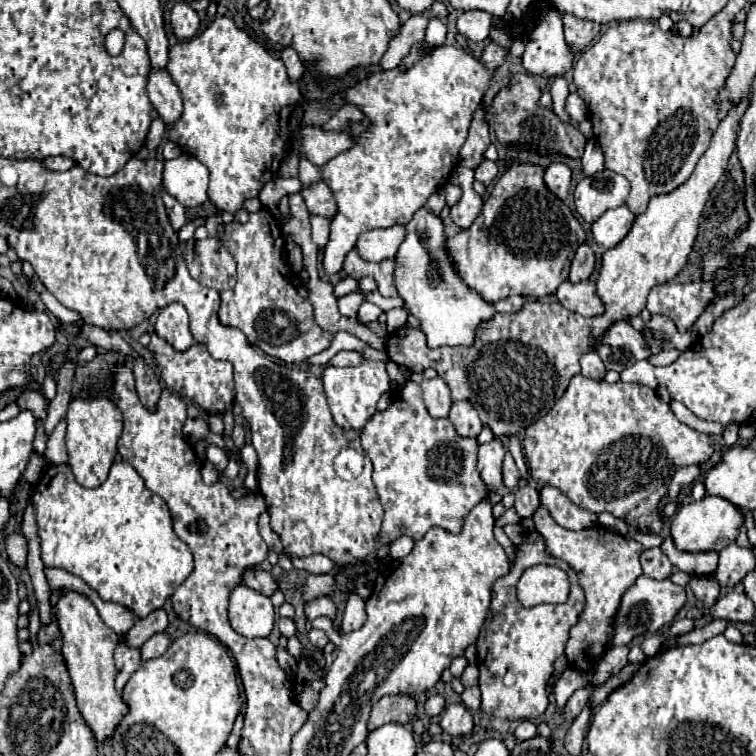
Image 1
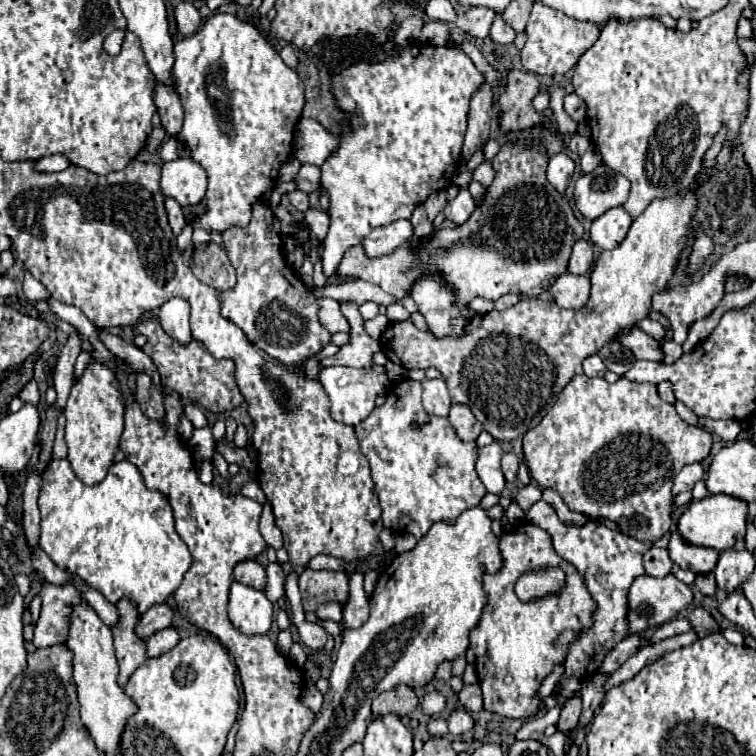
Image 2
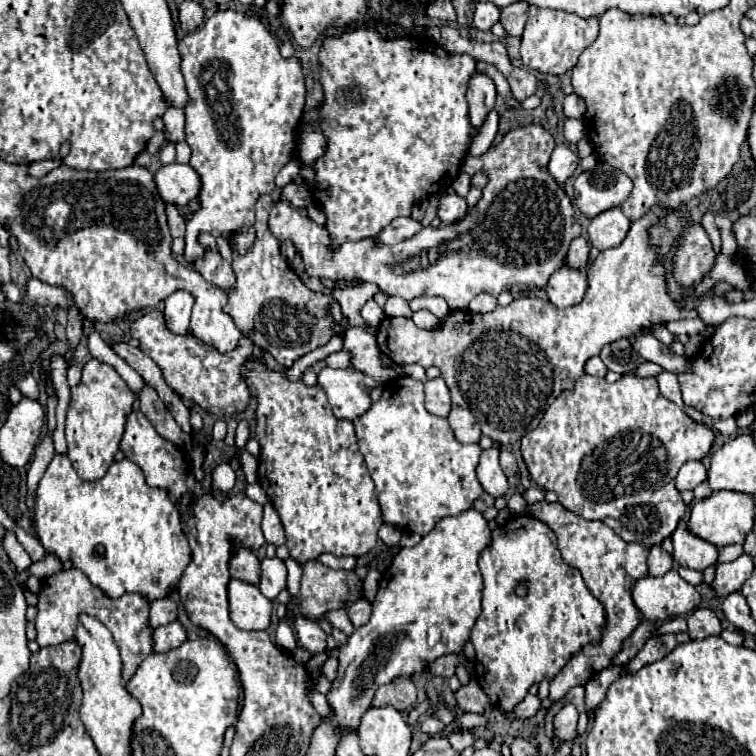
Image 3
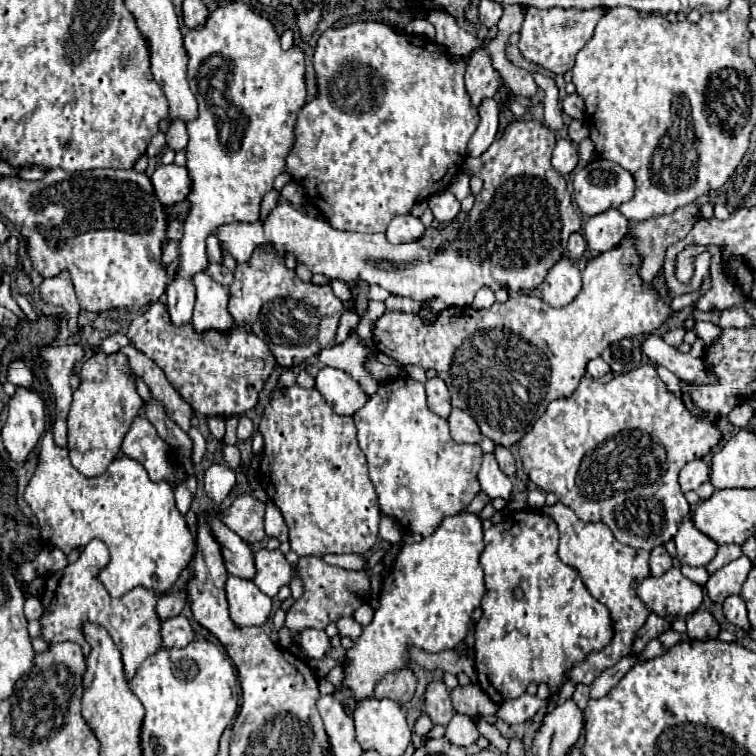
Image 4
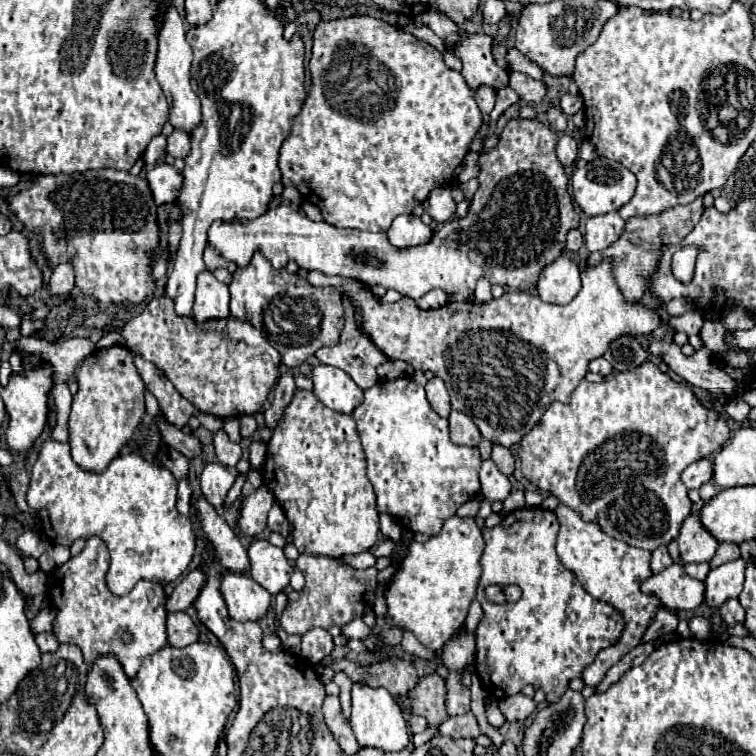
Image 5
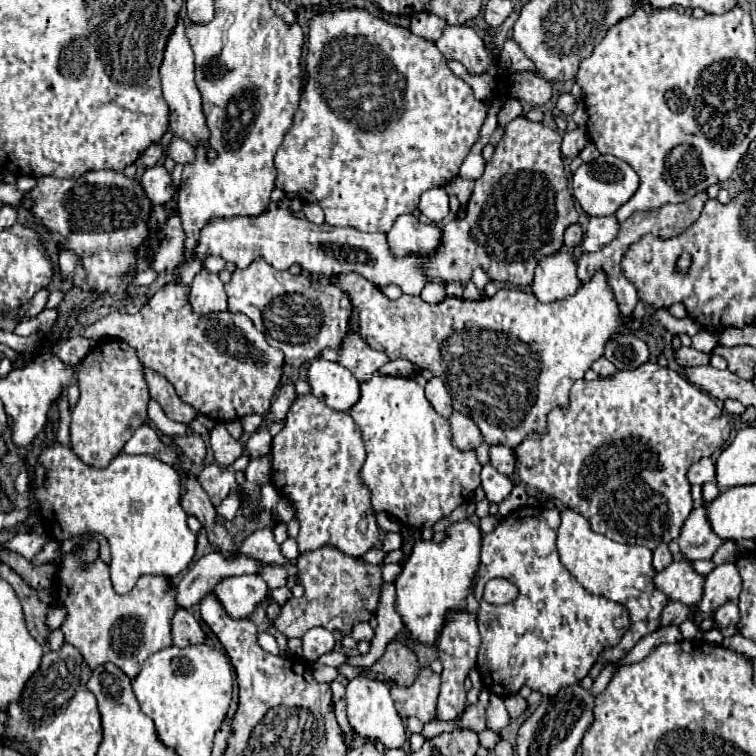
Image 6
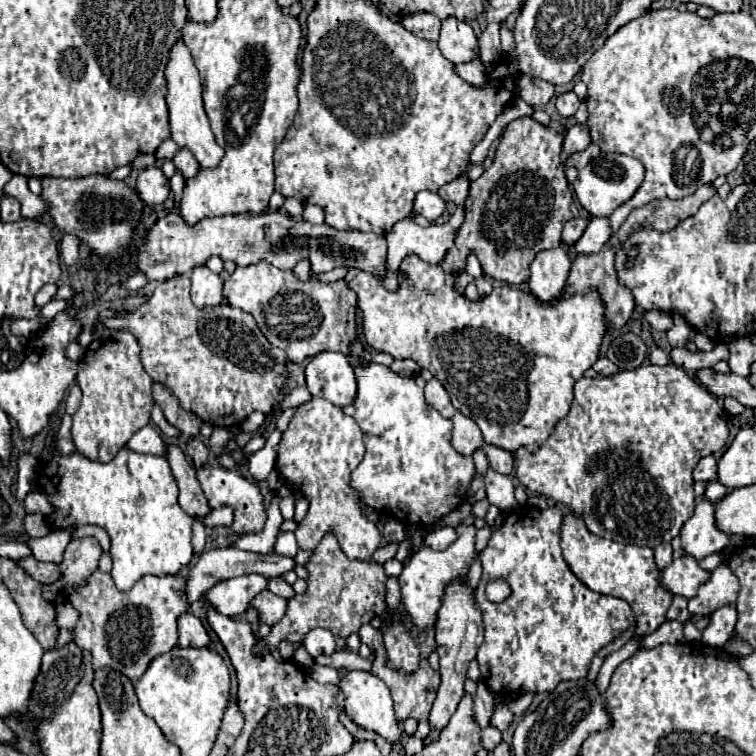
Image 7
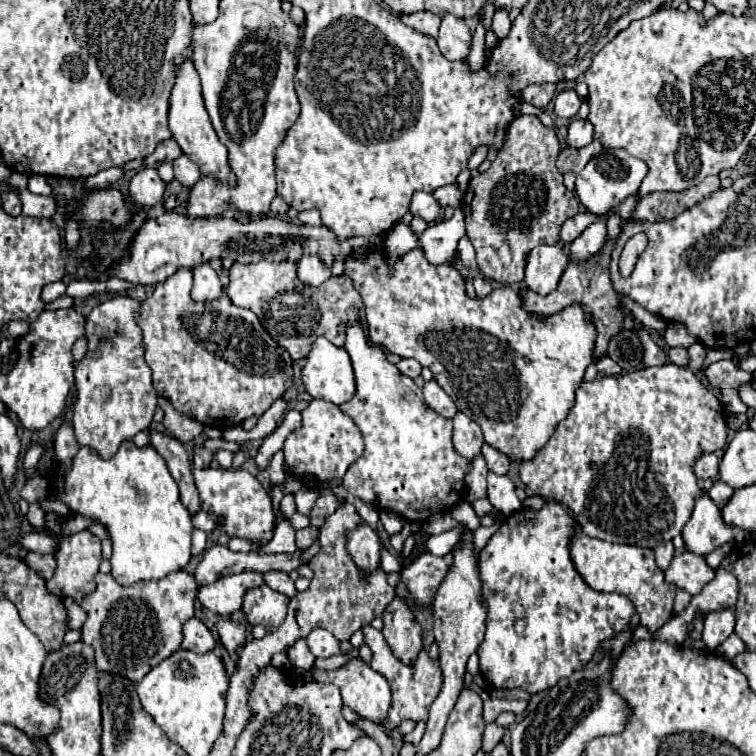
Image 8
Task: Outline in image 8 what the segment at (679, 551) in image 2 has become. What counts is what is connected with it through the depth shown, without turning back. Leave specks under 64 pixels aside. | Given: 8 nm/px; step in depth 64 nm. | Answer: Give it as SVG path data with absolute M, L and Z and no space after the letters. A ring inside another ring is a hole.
M702 494L696 500L694 512L682 530L682 538L686 550L698 556L706 556L724 544L744 544L748 534L740 532L740 528L728 528L728 524L720 520L720 508L710 500L708 494Z

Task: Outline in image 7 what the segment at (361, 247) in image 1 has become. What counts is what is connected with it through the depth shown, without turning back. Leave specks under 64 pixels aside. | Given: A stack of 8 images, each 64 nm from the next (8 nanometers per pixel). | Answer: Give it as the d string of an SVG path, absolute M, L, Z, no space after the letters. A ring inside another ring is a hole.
M458 206L458 210L452 214L452 218L450 218L446 224L442 224L442 226L430 224L430 226L422 228L422 226L418 226L418 224L414 222L414 218L410 218L410 216L398 220L398 222L394 224L394 228L386 234L386 240L388 240L388 268L392 268L392 272L388 272L388 276L386 276L386 280L384 280L384 288L386 288L388 292L396 292L396 290L398 290L396 268L398 268L400 262L402 262L406 256L410 256L410 254L416 254L416 256L422 258L424 262L438 264L438 262L444 258L444 252L446 252L448 248L452 248L452 236L454 236L454 232L456 232L456 228L462 224L462 220L464 220L464 208L462 208L462 206Z

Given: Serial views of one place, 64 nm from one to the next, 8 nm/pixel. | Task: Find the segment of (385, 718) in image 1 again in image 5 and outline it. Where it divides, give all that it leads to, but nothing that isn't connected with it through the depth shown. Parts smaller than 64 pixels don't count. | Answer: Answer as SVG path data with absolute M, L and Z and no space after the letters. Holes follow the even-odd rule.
M388 658L386 662L378 662L372 666L360 666L348 660L334 660L328 664L334 672L342 670L354 682L356 676L364 678L372 688L386 688L392 696L404 696L418 684L416 668L406 658Z

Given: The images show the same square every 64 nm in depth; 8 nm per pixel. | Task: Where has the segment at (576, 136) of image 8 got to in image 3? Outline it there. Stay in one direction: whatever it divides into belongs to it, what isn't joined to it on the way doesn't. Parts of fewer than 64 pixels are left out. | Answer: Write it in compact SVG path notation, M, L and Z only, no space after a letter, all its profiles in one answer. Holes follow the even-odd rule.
M556 146L548 164L550 176L556 180L558 186L564 186L564 182L574 174L578 166L578 156L568 146Z

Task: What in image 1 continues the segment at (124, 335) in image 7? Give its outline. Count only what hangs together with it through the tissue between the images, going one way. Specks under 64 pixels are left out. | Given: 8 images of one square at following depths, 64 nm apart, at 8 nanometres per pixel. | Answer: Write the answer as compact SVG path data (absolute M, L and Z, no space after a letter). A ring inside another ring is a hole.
M76 398L68 406L66 414L68 432L66 432L66 448L68 448L68 466L74 472L74 478L84 488L100 486L110 472L110 466L116 456L116 442L122 432L122 414L108 398L86 400Z

